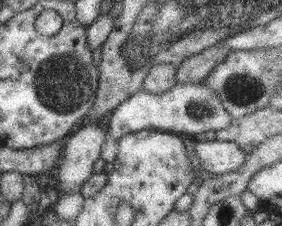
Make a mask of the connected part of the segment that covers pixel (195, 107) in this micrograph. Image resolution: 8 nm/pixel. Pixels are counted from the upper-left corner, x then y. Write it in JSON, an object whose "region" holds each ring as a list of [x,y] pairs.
{"region":[[[203,79],[196,83],[175,83],[170,89],[159,94],[153,94],[140,89],[130,94],[120,102],[111,113],[105,124],[106,139],[100,148],[100,159],[105,163],[113,163],[118,151],[118,140],[126,133],[140,131],[141,129],[161,130],[173,134],[190,134],[198,138],[207,131],[226,129],[233,119],[224,111],[215,93],[211,91]]]}

